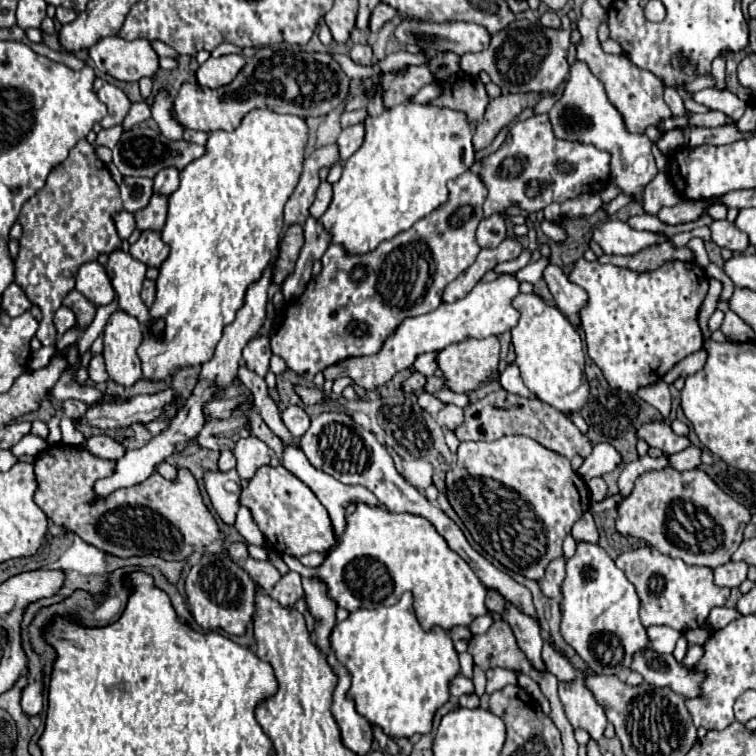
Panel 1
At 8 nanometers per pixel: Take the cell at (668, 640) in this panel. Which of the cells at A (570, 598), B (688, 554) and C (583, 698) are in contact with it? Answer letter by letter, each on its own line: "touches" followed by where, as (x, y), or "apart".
A: touches (646, 636)
B: apart
C: apart

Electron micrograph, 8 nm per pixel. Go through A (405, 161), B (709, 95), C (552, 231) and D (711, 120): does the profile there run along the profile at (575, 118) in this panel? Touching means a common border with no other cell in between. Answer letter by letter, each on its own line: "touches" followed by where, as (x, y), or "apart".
A: apart
B: apart
C: apart
D: apart

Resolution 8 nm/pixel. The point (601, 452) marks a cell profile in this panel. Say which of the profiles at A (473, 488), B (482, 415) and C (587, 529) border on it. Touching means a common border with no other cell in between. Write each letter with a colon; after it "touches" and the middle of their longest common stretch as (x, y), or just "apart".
A: touches (581, 477)
B: touches (590, 452)
C: apart

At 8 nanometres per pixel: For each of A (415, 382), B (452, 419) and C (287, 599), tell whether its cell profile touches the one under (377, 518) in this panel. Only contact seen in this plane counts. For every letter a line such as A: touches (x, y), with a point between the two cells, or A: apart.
A: apart
B: apart
C: touches (295, 572)

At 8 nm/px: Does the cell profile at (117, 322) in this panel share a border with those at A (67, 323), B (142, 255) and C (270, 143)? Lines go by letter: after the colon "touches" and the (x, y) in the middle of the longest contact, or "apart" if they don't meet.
A: apart
B: apart
C: touches (138, 354)

